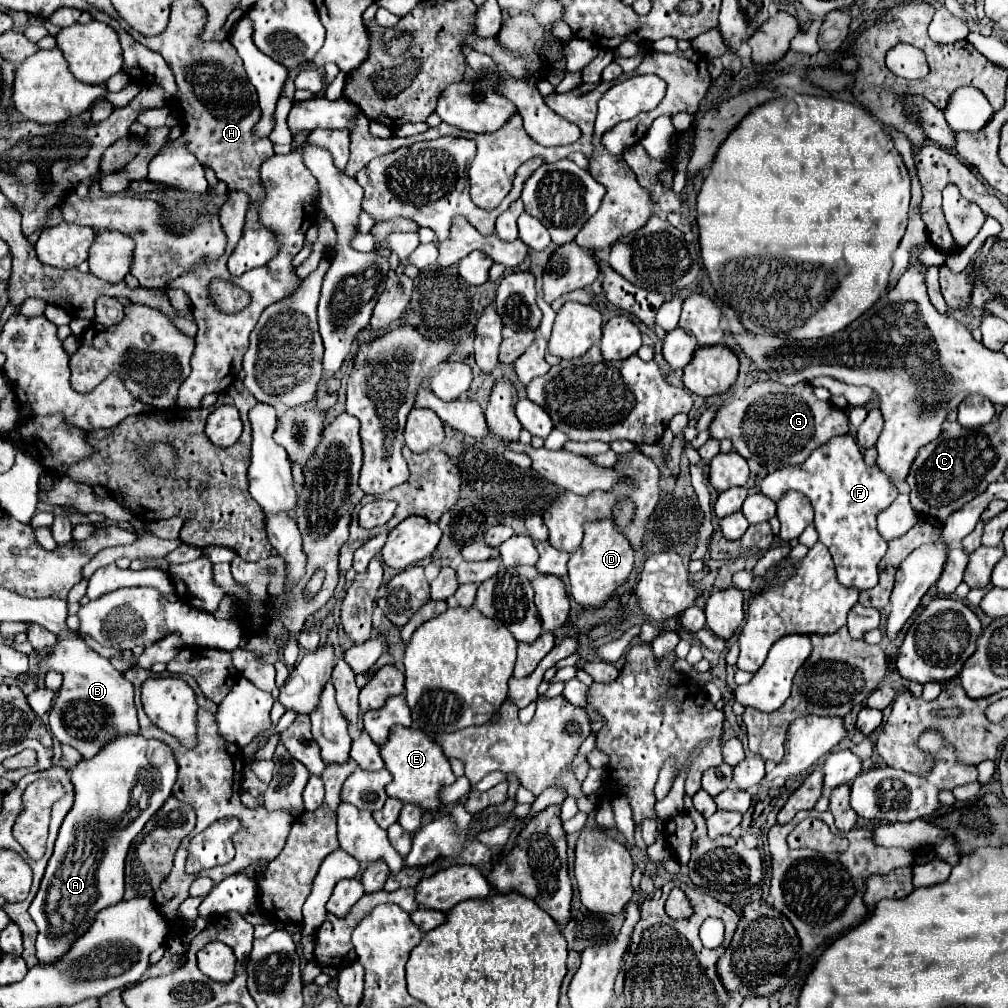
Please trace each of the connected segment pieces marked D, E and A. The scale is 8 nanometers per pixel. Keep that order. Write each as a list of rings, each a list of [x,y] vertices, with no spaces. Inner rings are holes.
[[[609,518],[587,522],[583,528],[585,538],[581,542],[581,548],[571,554],[569,560],[569,590],[581,608],[597,608],[605,604],[613,596],[613,592],[627,580],[629,572],[633,570],[635,552],[625,534],[621,534]]]
[[[395,726],[389,732],[389,740],[381,748],[385,768],[391,772],[393,780],[387,784],[387,796],[399,798],[403,802],[419,804],[425,810],[439,808],[439,790],[455,782],[451,764],[439,748],[423,730],[413,730],[405,726]]]
[[[119,736],[109,742],[95,758],[81,760],[73,768],[71,782],[75,786],[75,804],[61,824],[55,852],[47,864],[39,892],[29,906],[29,914],[39,928],[35,944],[39,964],[57,964],[61,956],[69,952],[71,942],[75,942],[79,936],[83,936],[83,932],[87,932],[87,928],[91,928],[97,912],[123,900],[123,870],[129,846],[133,838],[143,830],[147,820],[171,796],[177,772],[179,766],[173,750],[161,740],[147,740],[143,736]]]

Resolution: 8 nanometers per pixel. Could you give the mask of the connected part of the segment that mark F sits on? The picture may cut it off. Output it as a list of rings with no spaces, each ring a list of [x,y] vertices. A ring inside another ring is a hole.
[[[849,434],[831,438],[799,466],[779,468],[767,474],[759,488],[775,502],[787,490],[803,492],[813,504],[819,542],[823,542],[833,556],[839,584],[857,590],[877,586],[877,564],[887,550],[887,542],[877,530],[877,514],[883,512],[899,492],[879,468],[865,464],[857,442]]]

